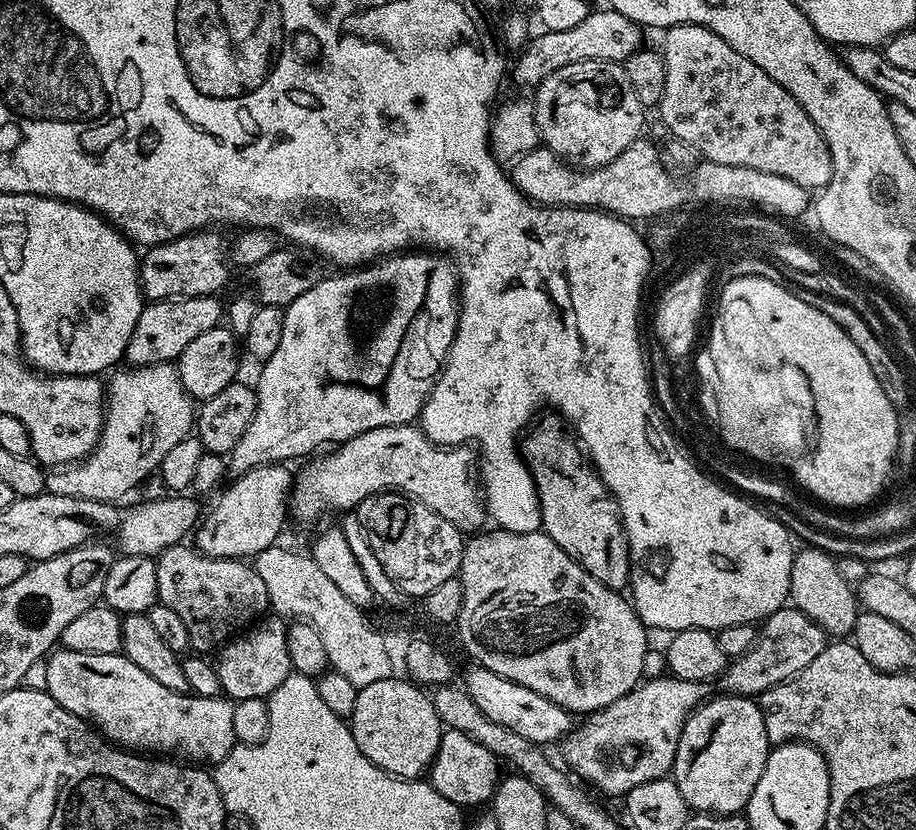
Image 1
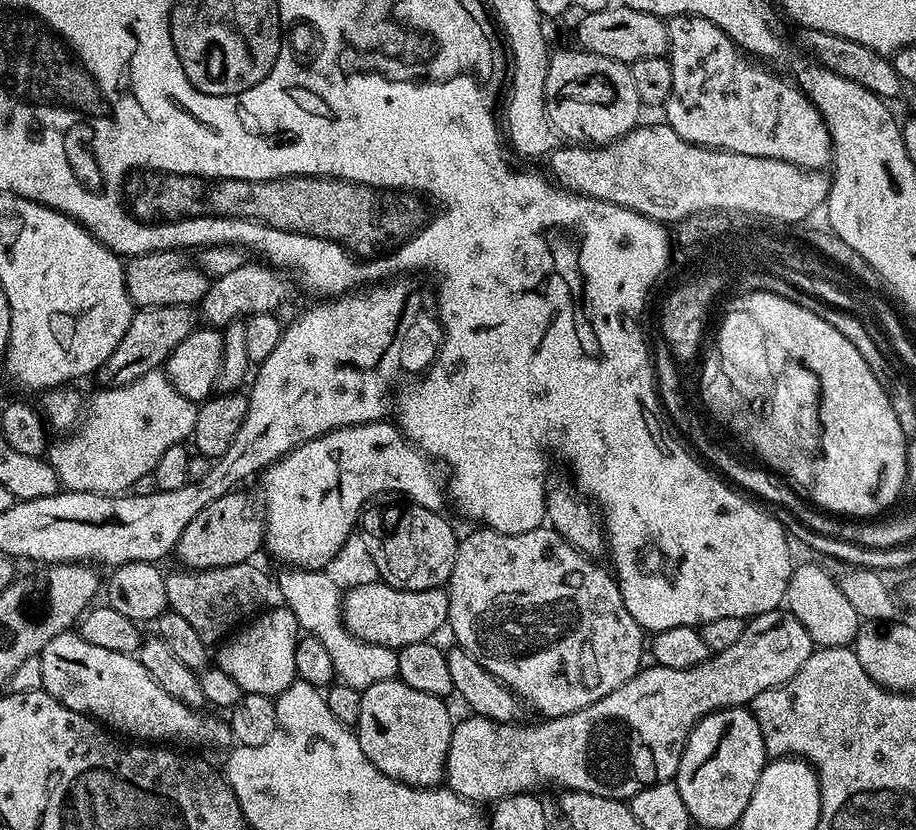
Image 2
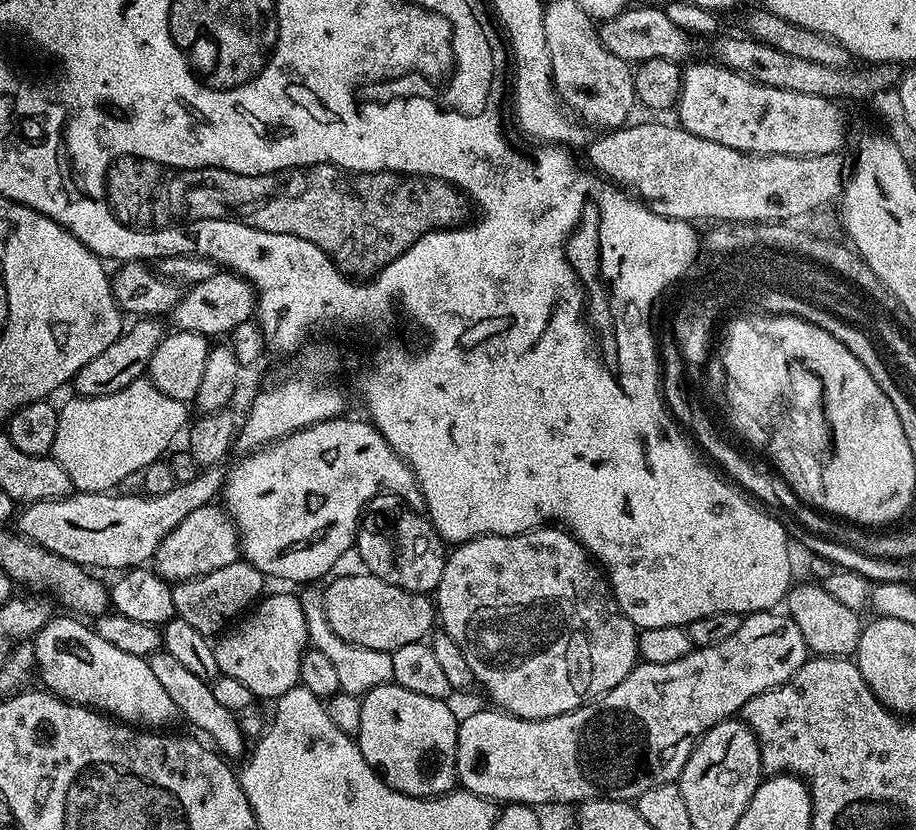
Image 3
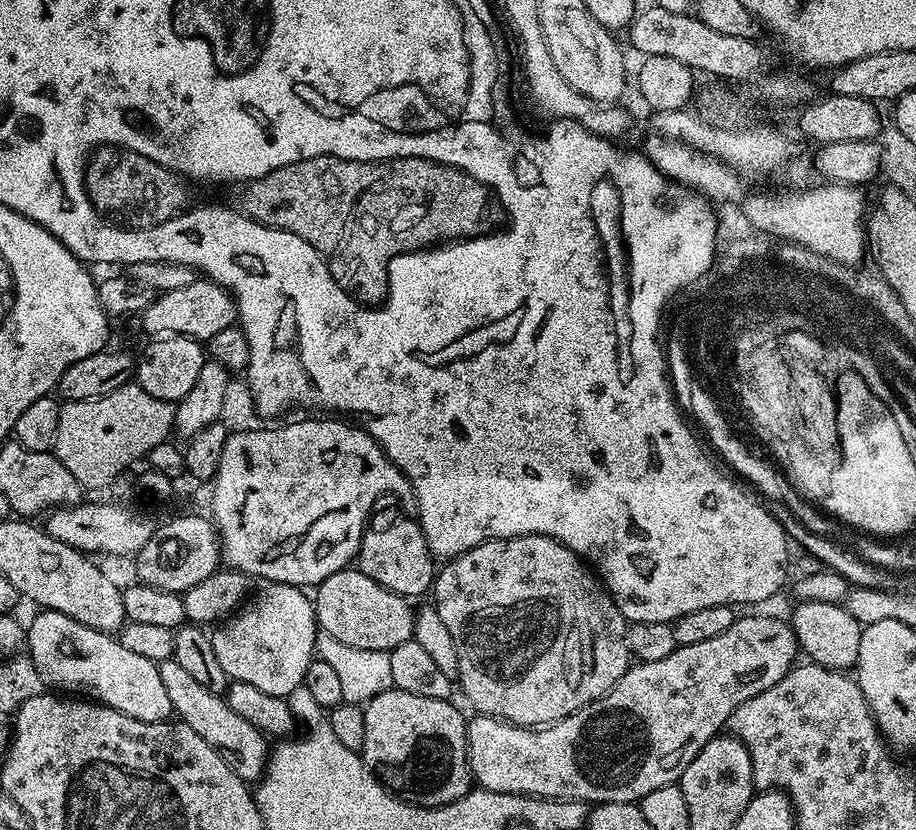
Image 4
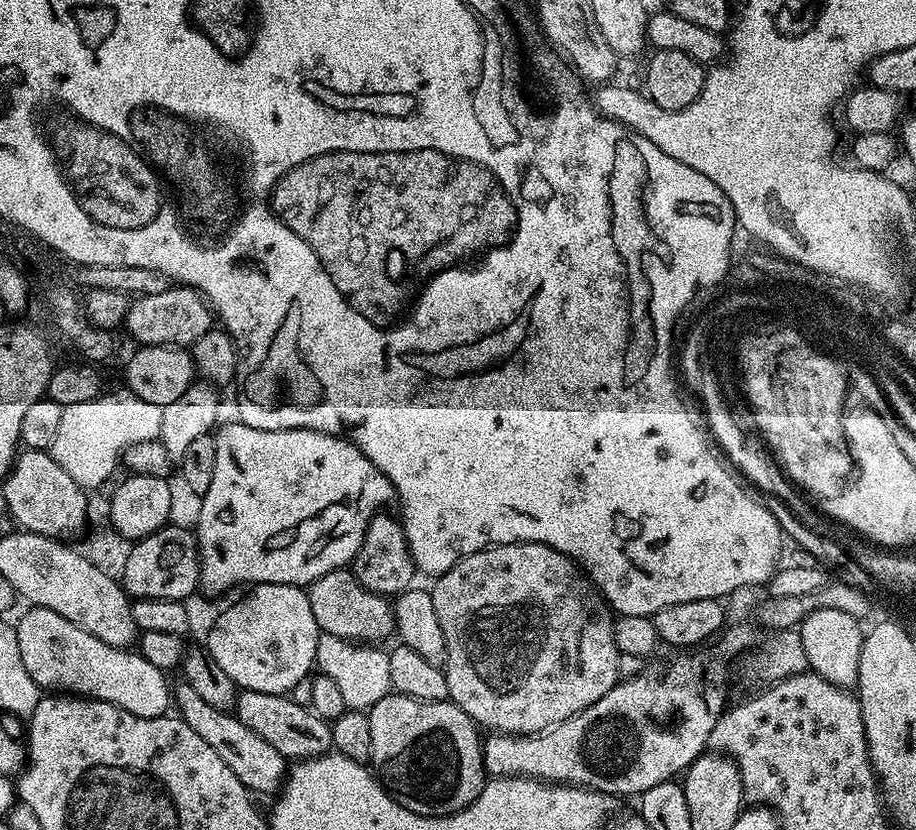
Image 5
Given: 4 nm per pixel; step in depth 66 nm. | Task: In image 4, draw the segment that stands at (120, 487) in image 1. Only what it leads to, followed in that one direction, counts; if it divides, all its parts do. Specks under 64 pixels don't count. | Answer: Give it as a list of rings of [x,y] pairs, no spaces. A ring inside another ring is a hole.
[[[129,382],[124,384],[114,394],[106,394],[97,400],[70,400],[61,403],[60,417],[58,418],[58,442],[54,455],[74,474],[74,478],[80,483],[81,489],[100,488],[107,489],[109,482],[116,474],[133,467],[135,460],[143,461],[154,446],[165,443],[168,435],[173,435],[176,423],[175,407],[167,400],[159,400],[146,390],[142,390],[139,384]]]

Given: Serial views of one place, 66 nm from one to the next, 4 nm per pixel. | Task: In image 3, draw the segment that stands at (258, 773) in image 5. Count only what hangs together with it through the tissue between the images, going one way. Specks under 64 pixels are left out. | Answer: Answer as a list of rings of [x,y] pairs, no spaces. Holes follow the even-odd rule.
[[[163,650],[147,657],[147,662],[155,677],[158,678],[159,685],[170,694],[177,713],[181,717],[184,715],[198,731],[205,732],[209,736],[207,739],[211,741],[215,751],[219,752],[221,756],[232,762],[236,762],[236,759],[239,761],[245,755],[244,732],[240,729],[239,722],[236,721],[239,720],[237,713],[230,711],[226,706],[221,706],[218,698],[214,698],[211,683],[198,678],[198,674],[193,674],[191,670],[186,670],[186,666],[180,665],[169,652]]]

